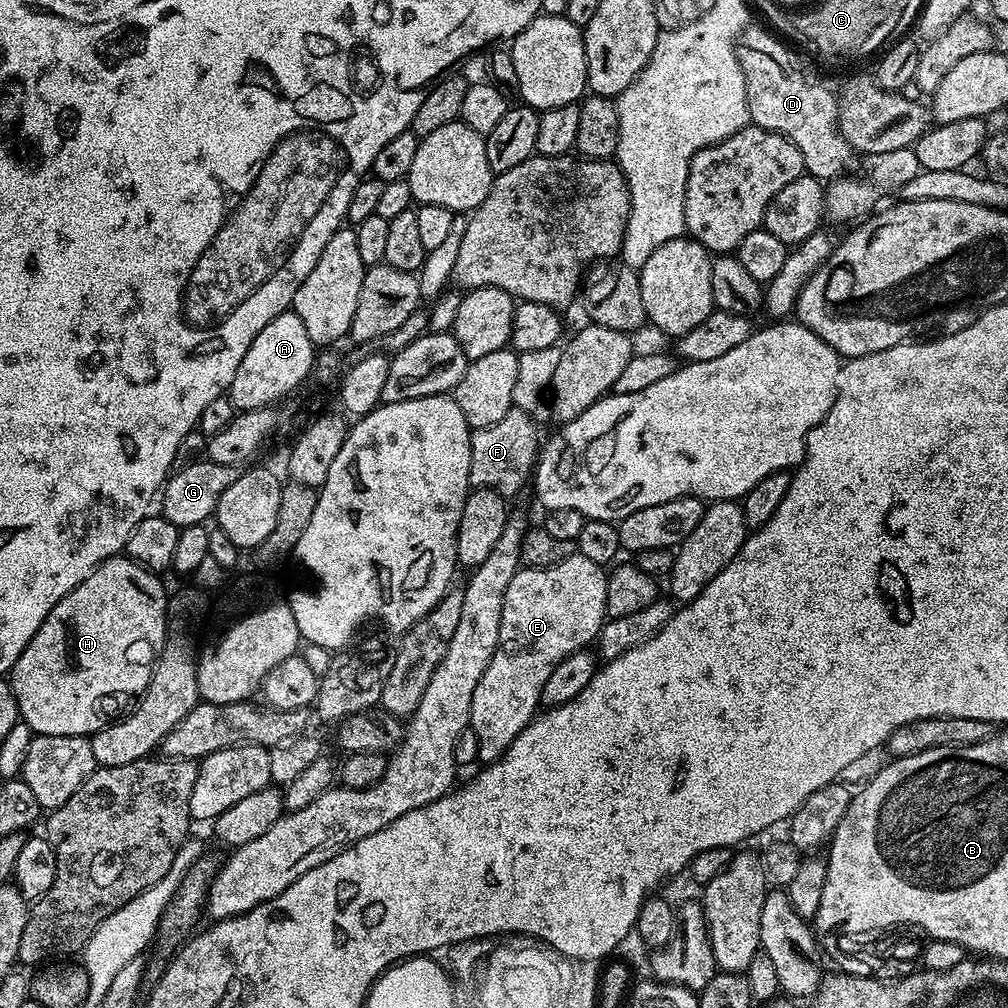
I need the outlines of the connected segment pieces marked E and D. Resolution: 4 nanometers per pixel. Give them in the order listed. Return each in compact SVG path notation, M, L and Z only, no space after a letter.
M574 555L562 558L554 566L545 568L521 567L519 572L510 578L510 586L506 586L506 594L502 602L502 626L498 630L498 646L490 658L490 666L486 666L486 674L478 678L478 686L474 686L474 698L470 702L470 718L468 723L474 738L478 738L477 761L485 765L496 763L506 754L506 750L518 738L518 734L537 715L542 686L546 686L546 678L550 678L550 670L556 668L562 658L587 649L588 644L597 639L600 629L606 623L606 582L608 572L598 562L590 562L590 558Z
M755 24L749 25L744 29L736 49L736 56L743 68L743 77L746 78L749 121L755 127L780 133L787 140L794 142L803 156L805 171L816 179L832 180L847 173L856 154L840 132L837 95L835 97L820 84L809 85L805 76L795 68L787 48L774 38L776 36L771 31L768 32Z

